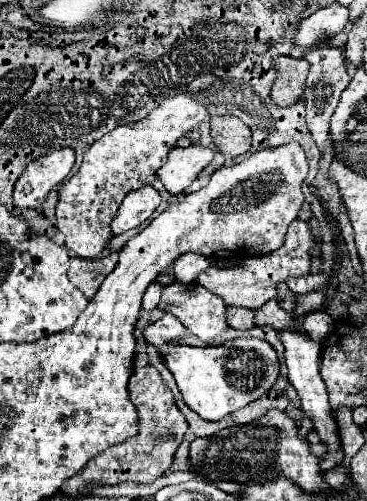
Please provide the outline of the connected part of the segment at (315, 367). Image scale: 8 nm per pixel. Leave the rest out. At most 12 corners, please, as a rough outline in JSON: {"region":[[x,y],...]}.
{"region":[[277,330],[287,378],[329,452],[341,450],[319,376],[321,344]]}

